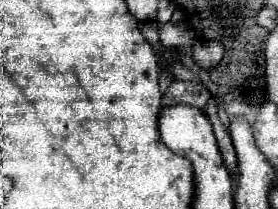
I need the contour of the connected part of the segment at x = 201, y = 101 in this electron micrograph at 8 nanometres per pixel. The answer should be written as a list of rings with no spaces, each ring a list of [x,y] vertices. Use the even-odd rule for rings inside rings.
[[[174,80],[162,96],[162,106],[168,108],[168,106],[176,106],[176,104],[192,104],[194,108],[204,110],[208,100],[210,100],[210,92],[202,84]]]

